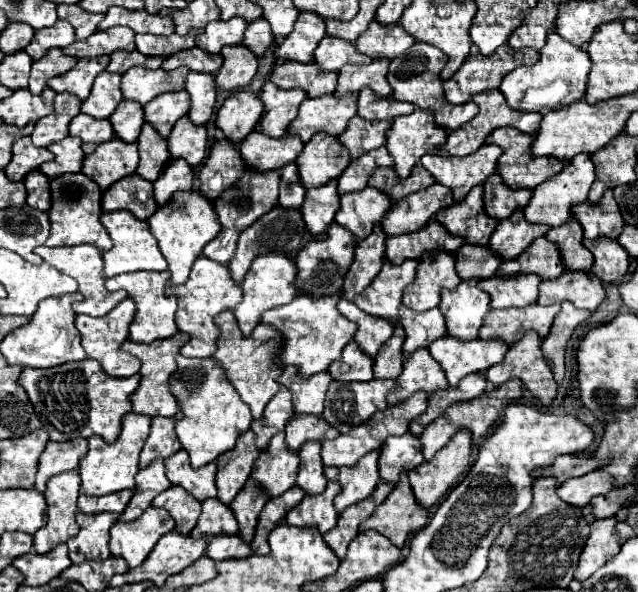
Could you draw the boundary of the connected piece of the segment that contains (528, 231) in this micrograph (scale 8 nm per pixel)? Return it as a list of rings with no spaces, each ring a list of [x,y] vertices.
[[[517,209],[509,219],[499,221],[497,229],[489,239],[489,247],[497,251],[503,259],[513,259],[521,255],[533,239],[545,235],[551,227],[549,225],[533,225],[525,219],[523,211]]]

